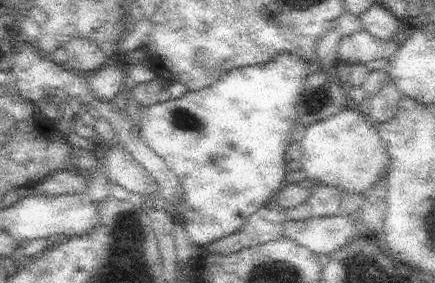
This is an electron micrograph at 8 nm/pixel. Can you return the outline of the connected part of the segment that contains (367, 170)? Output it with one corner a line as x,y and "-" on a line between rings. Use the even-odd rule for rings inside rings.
350,104
335,116
313,123
305,129
300,141
302,156
300,170
305,172
308,184
328,184
344,192
364,194
381,180
386,180
392,160
375,123
363,107

